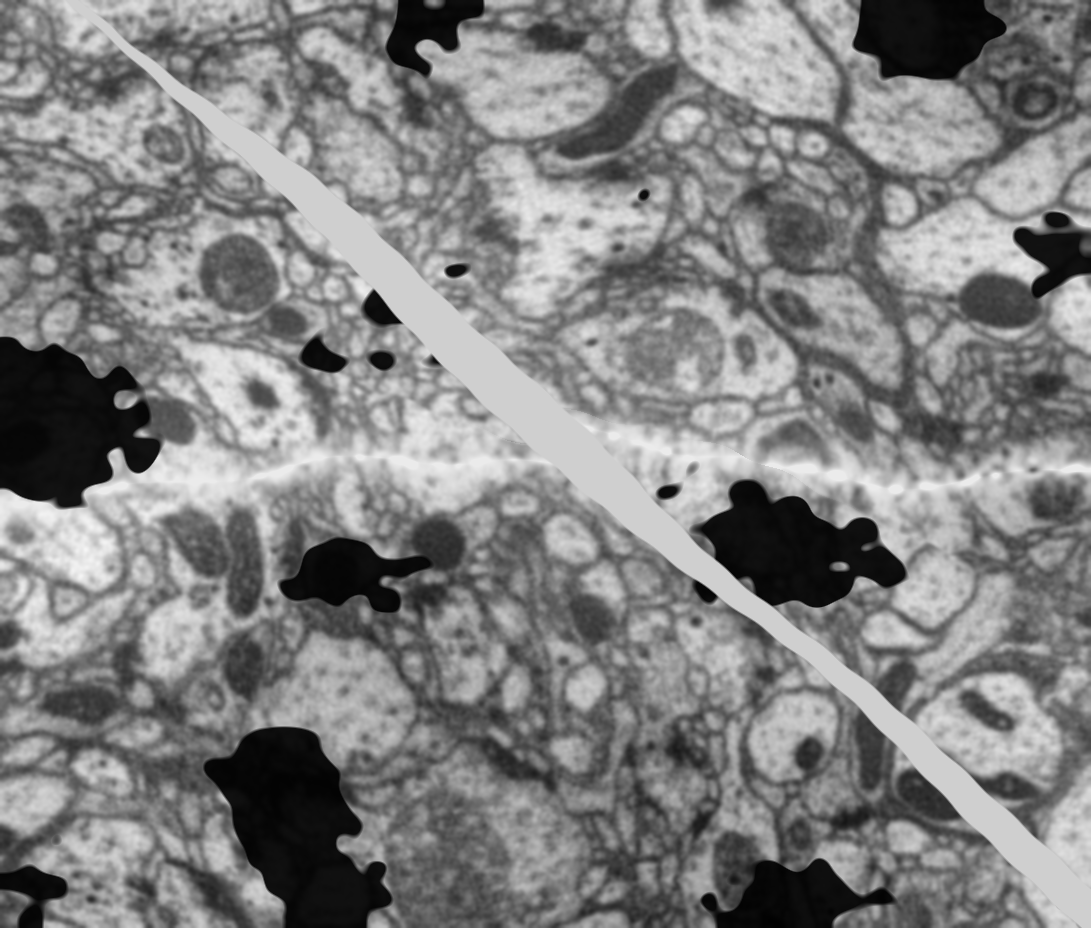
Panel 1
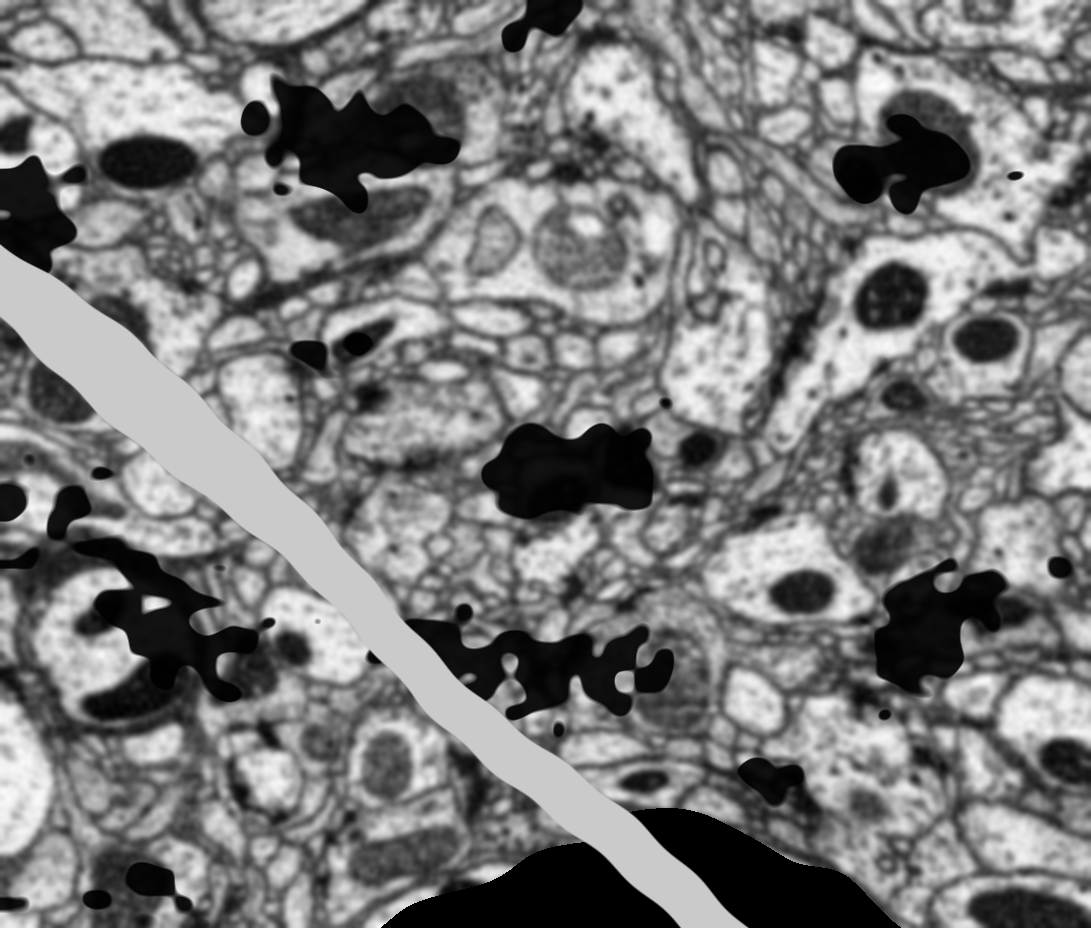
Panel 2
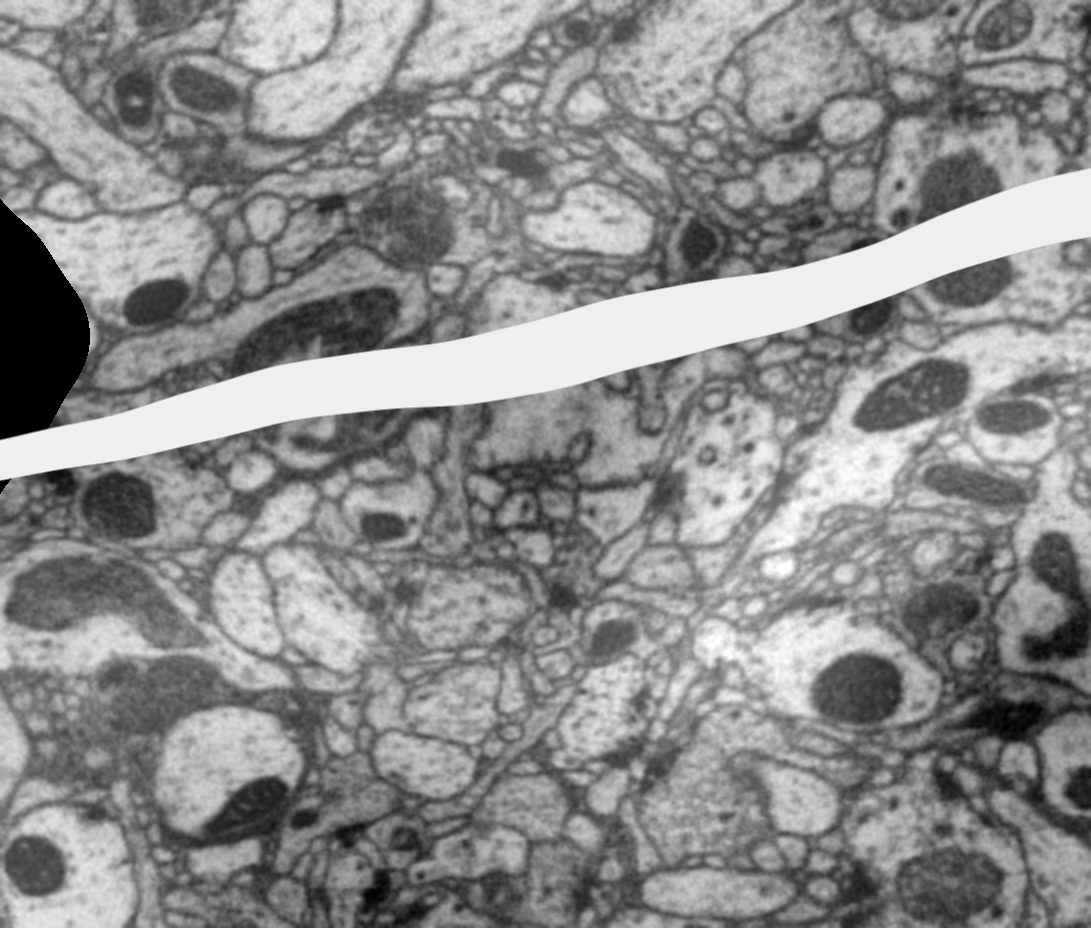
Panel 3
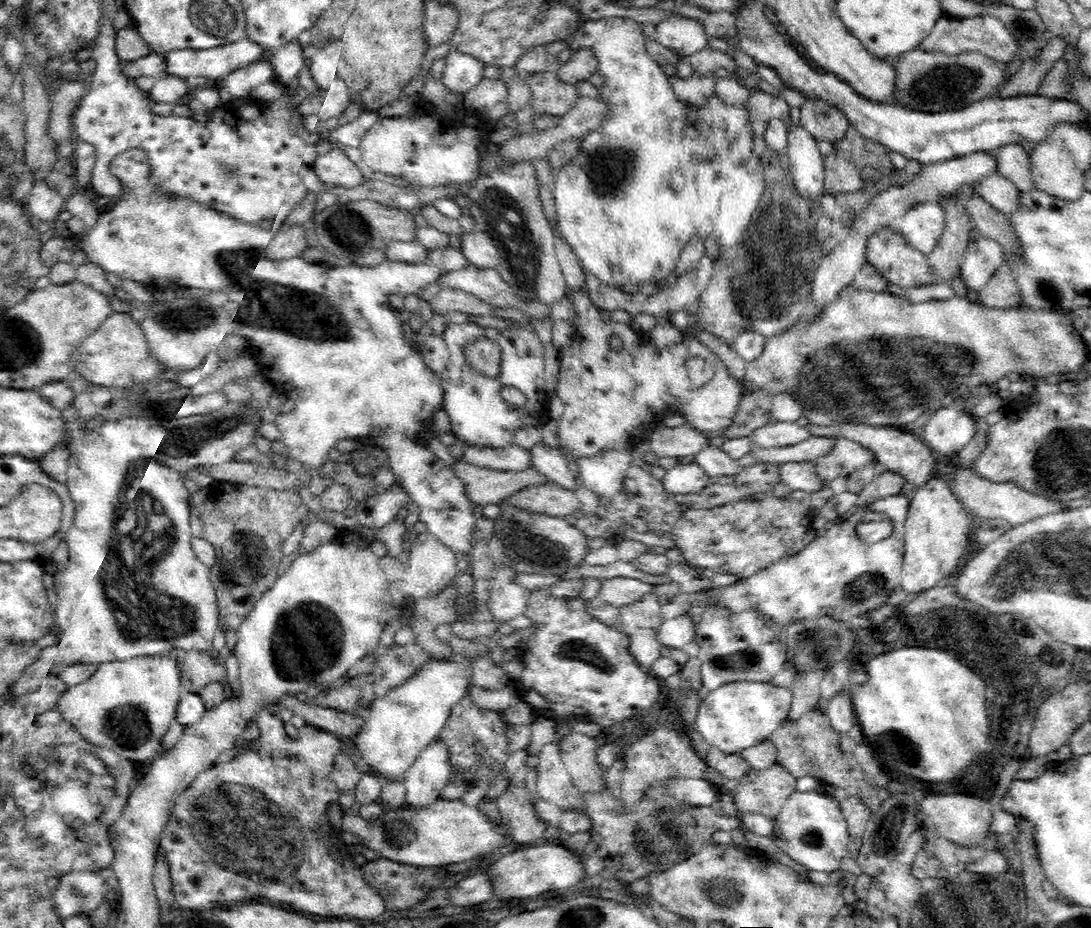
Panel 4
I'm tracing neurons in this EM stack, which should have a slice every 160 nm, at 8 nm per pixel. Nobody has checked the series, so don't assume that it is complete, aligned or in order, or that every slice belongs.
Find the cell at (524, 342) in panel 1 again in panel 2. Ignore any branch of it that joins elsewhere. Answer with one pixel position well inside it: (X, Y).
(730, 217)

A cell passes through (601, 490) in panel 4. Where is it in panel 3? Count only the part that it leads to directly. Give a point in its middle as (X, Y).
(612, 516)

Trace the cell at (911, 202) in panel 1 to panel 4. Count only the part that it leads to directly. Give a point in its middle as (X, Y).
(922, 227)

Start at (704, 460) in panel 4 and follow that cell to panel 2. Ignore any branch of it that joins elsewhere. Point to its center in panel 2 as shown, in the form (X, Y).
(526, 354)

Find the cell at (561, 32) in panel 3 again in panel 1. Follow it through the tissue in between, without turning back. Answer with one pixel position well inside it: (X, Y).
(610, 5)

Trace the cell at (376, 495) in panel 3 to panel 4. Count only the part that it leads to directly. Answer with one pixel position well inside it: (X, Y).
(845, 458)

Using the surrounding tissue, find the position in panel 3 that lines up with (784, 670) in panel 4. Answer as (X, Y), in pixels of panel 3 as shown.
(405, 731)

